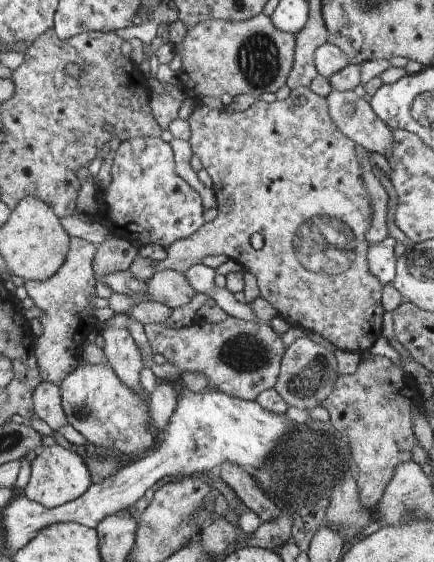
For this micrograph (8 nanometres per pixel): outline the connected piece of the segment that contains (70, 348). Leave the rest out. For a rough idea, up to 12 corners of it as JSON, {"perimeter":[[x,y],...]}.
{"perimeter":[[71,238],[52,278],[25,281],[44,312],[34,344],[41,382],[60,388],[90,334],[97,246]]}

